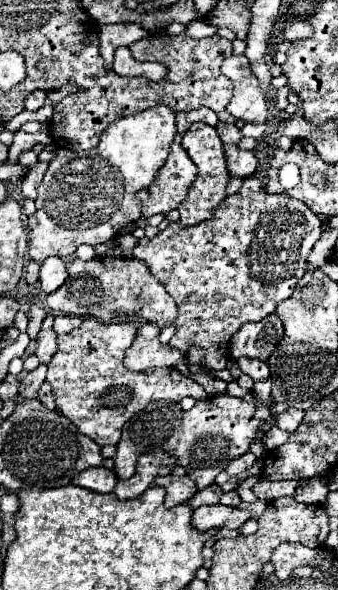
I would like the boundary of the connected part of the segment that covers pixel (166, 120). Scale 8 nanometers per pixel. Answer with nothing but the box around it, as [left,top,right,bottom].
[29,106,177,264]

